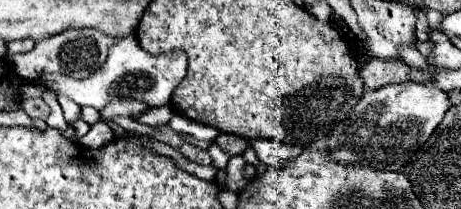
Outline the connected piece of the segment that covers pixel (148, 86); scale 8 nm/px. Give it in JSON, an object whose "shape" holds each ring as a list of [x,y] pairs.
{"shape":[[[129,35],[109,49],[109,57],[105,65],[95,75],[87,79],[73,79],[61,73],[49,73],[47,77],[43,75],[43,79],[53,91],[63,93],[65,97],[73,99],[79,105],[91,105],[97,111],[101,111],[113,95],[125,95],[147,101],[153,107],[161,107],[171,101],[171,93],[183,81],[185,69],[187,69],[187,53],[171,51],[171,53],[151,55],[139,45],[135,35]]]}

